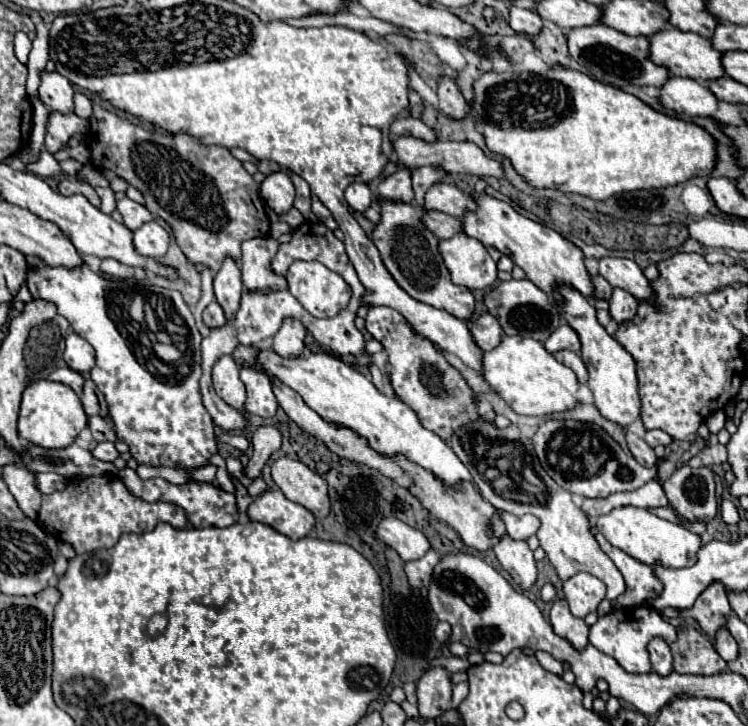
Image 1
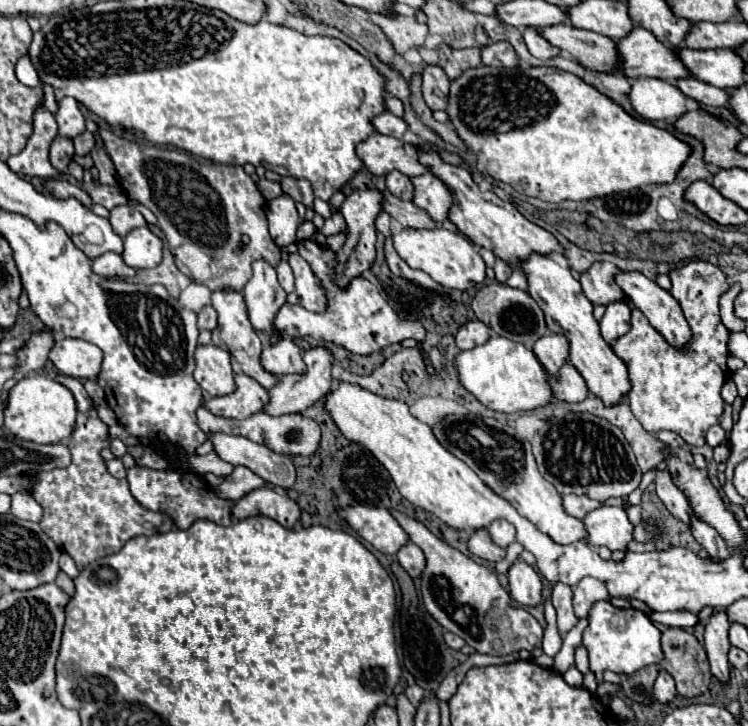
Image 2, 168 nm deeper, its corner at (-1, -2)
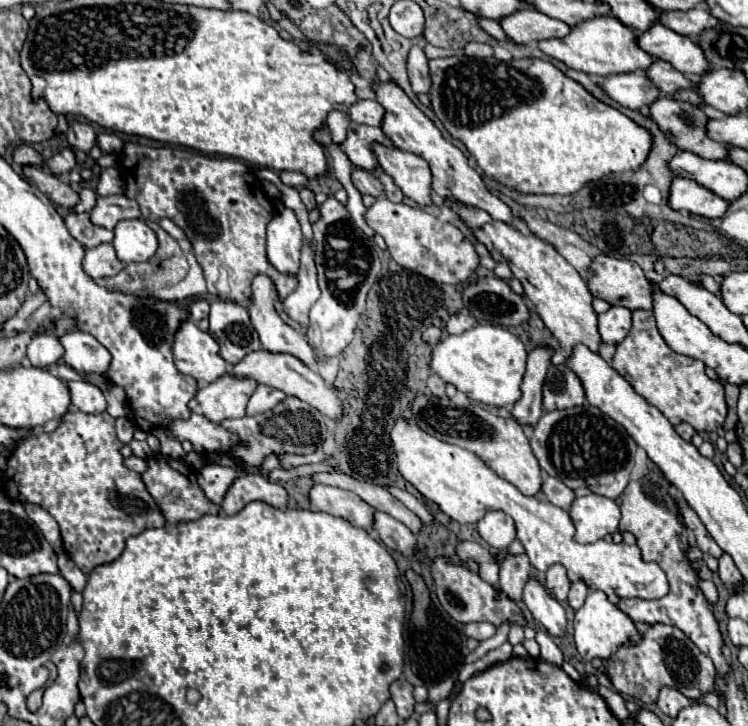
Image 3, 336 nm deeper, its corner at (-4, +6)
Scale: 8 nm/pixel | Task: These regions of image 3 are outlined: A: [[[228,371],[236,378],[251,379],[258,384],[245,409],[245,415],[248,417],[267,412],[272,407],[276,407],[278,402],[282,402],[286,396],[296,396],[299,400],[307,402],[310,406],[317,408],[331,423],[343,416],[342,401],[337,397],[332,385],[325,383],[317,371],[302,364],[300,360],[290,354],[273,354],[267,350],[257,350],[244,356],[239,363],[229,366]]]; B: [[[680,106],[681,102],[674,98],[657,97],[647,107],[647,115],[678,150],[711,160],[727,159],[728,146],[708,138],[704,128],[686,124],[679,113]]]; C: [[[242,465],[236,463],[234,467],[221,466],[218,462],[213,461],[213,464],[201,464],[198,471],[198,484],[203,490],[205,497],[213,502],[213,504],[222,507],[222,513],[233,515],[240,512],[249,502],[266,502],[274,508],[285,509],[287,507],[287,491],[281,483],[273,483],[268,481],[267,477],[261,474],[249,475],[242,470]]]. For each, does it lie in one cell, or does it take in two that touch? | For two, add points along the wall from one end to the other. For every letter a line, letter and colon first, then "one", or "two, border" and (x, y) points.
A: two, border (258, 385), (265, 383), (286, 395)
B: one
C: two, border (246, 474), (239, 475), (230, 484), (222, 498), (221, 504)

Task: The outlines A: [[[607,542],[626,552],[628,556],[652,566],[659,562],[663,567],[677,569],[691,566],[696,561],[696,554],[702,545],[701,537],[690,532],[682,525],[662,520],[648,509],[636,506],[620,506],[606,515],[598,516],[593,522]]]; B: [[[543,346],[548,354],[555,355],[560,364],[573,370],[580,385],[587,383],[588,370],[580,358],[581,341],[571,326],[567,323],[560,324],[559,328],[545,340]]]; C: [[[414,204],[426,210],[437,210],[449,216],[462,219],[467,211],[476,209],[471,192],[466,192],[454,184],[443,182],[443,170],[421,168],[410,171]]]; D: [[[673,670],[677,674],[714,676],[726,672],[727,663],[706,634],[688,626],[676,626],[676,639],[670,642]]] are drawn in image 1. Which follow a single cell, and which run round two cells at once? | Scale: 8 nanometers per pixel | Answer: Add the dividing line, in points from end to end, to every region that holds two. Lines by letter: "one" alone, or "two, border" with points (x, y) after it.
A: one
B: two, border (579, 353), (570, 349), (560, 349), (553, 354)
C: two, border (441, 181), (434, 182), (426, 190), (423, 195), (424, 206)
D: one

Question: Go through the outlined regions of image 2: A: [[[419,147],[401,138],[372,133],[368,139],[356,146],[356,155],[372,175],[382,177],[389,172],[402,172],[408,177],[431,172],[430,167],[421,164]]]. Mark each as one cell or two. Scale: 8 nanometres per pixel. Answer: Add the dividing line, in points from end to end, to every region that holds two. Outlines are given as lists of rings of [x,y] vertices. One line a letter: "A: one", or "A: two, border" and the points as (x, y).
A: one

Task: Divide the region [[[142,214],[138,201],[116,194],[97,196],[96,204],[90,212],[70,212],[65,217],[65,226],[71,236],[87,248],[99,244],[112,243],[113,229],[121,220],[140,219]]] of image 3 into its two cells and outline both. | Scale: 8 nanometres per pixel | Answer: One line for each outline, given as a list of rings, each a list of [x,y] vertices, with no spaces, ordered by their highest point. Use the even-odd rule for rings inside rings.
[[[124,193],[97,196],[95,207],[88,214],[91,223],[107,230],[113,230],[121,220],[142,217],[138,201],[127,197]]]
[[[71,211],[64,221],[71,236],[79,241],[85,249],[99,246],[99,244],[112,243],[113,241],[113,231],[91,223],[87,211],[81,214]]]

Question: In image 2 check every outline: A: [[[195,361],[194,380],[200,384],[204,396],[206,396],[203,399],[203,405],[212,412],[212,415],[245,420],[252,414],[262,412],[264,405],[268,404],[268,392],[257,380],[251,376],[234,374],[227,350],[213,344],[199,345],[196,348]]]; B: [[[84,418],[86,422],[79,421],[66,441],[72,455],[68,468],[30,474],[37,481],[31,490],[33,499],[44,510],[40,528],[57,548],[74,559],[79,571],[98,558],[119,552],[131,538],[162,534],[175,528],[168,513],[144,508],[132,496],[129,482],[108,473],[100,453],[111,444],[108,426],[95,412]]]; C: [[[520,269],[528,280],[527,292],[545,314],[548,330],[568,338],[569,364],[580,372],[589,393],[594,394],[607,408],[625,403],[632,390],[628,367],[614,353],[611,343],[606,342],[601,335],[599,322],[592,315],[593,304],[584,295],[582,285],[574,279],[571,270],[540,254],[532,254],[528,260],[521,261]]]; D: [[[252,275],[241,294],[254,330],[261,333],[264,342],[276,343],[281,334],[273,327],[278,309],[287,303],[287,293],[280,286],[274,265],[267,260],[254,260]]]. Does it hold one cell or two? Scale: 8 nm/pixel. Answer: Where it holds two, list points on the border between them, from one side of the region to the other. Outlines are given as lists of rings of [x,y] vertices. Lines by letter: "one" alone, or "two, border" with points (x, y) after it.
A: two, border (235, 375), (236, 389), (234, 391), (227, 395), (206, 397)
B: one
C: one
D: one

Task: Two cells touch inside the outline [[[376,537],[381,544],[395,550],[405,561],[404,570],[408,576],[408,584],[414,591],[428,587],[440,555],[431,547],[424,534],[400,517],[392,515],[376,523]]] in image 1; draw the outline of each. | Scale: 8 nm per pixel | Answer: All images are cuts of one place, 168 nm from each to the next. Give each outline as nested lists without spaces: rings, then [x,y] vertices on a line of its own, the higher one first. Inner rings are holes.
[[[394,515],[376,523],[376,537],[381,544],[395,550],[404,561],[422,558],[432,548],[424,534]]]
[[[432,547],[427,550],[427,553],[422,558],[405,561],[404,570],[406,576],[408,576],[408,584],[412,586],[414,591],[428,587],[431,573],[433,573],[439,559],[440,555]]]

